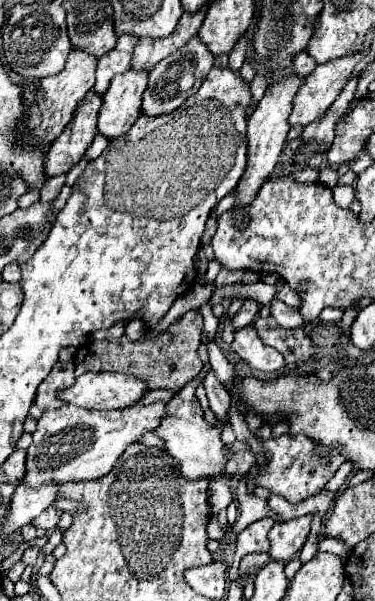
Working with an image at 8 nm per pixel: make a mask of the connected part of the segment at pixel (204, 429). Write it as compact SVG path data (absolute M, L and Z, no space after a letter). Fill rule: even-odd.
M190 381L172 401L168 401L168 413L164 417L164 423L160 429L156 429L156 435L166 441L166 451L182 465L182 475L186 479L212 479L212 477L224 477L226 463L232 457L232 451L226 447L226 443L220 439L222 431L214 423L206 423L204 411L194 395L198 381Z

